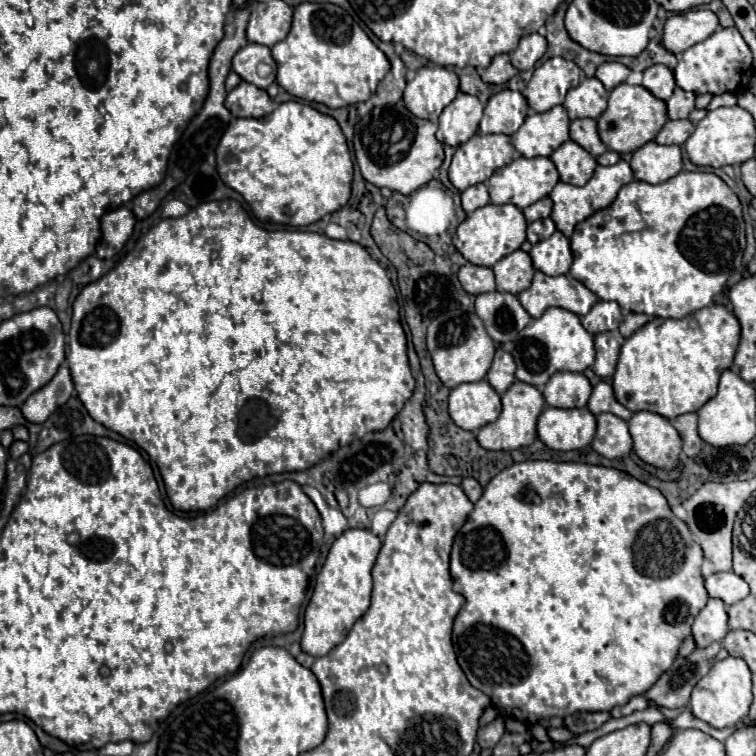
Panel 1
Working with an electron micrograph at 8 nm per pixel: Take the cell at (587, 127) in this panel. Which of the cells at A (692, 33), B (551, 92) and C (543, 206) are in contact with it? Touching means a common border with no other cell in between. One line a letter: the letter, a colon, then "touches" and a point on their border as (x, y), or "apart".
A: apart
B: apart
C: apart

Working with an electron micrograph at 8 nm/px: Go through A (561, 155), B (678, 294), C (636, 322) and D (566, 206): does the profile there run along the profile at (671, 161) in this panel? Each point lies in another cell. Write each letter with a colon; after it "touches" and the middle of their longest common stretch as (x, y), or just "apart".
A: apart
B: touches (658, 182)
C: apart
D: touches (631, 170)

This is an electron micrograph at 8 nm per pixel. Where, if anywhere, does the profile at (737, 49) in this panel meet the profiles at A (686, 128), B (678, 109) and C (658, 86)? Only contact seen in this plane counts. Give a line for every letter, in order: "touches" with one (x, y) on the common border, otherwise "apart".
A: apart
B: touches (686, 90)
C: touches (674, 78)

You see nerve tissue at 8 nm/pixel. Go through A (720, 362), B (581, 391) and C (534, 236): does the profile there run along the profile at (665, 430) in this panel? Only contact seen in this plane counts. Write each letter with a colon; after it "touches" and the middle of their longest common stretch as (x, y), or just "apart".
A: touches (655, 412)
B: apart
C: apart

